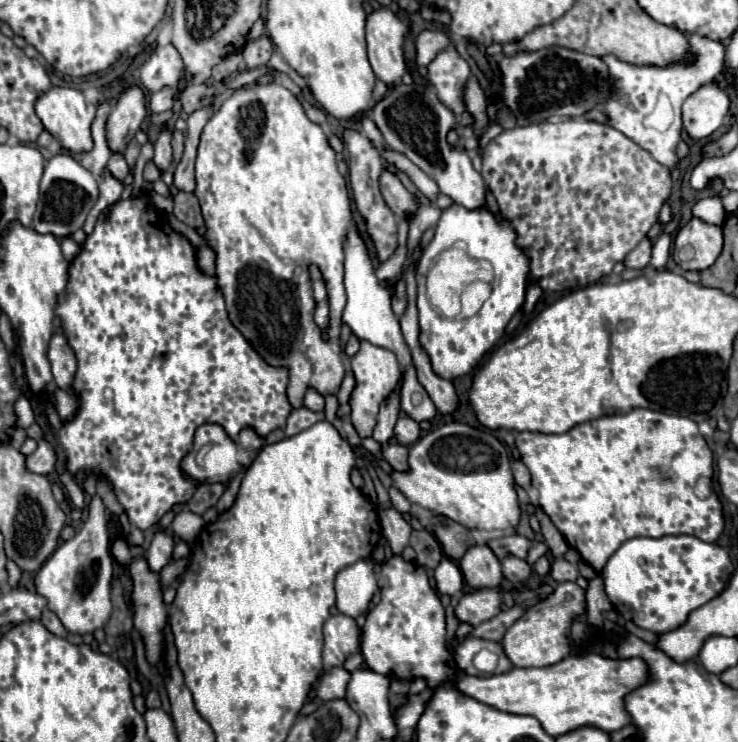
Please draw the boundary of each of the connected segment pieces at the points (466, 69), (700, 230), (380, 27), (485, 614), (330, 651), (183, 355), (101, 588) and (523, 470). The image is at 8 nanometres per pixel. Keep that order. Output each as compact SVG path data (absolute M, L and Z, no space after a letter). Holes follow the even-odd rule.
M448 46L428 64L428 80L438 90L438 98L460 116L466 108L462 102L462 86L470 78L470 66Z
M692 218L674 240L674 262L682 270L706 270L722 252L722 228L708 224L700 218Z
M380 8L368 16L368 58L376 78L382 80L388 88L400 84L406 72L406 60L402 50L406 34L408 26L402 24L388 8Z
M484 588L484 590L470 590L466 592L456 608L454 616L460 624L478 626L490 618L494 618L502 610L500 588Z
M332 614L324 622L324 650L322 650L324 668L342 666L346 656L358 650L358 642L360 630L354 618L346 614Z
M142 192L138 196L118 200L118 204L114 204L106 216L104 214L100 216L100 220L94 226L94 232L86 236L86 240L80 248L80 254L68 266L68 284L66 284L64 292L58 294L54 312L60 318L64 336L68 338L68 344L74 350L76 360L78 360L76 376L72 382L74 396L78 398L78 410L72 420L64 422L62 428L56 430L58 444L62 446L64 456L66 456L64 468L72 478L76 478L78 472L84 472L84 480L88 476L108 480L114 488L118 502L122 504L124 512L128 514L130 524L140 528L142 532L150 530L176 504L186 504L192 498L192 494L196 492L196 488L202 484L200 480L186 476L182 472L182 460L190 452L192 442L194 442L194 432L202 424L220 424L232 440L236 440L244 428L252 428L260 438L266 438L272 430L286 428L286 420L292 412L292 404L286 396L286 386L290 380L288 368L274 368L274 366L266 364L266 360L262 360L262 356L258 356L258 352L254 352L254 348L250 348L250 344L246 344L246 338L242 336L242 332L238 332L238 328L234 328L234 324L230 324L230 318L226 316L226 304L222 300L222 292L218 292L218 278L208 276L200 270L198 260L196 260L196 248L190 244L190 240L184 234L176 232L170 226L166 212L152 206L148 194Z
M98 496L90 502L90 516L84 528L68 542L64 542L56 552L44 562L38 570L34 584L36 592L48 600L48 608L58 614L68 632L88 634L96 628L102 628L110 618L110 582L112 582L112 552L110 552L110 534L104 516L104 504ZM90 542L90 552L84 554L80 546Z
M520 460L512 462L510 468L512 468L512 474L514 474L516 484L520 484L524 490L528 490L530 488L530 472L528 472L528 468Z

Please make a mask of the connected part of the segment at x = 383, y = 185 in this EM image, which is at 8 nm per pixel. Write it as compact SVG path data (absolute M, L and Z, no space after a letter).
M384 168L384 172L380 174L380 192L388 204L388 208L398 216L412 216L412 212L416 210L416 202L412 198L412 194L404 188L404 184L400 182L400 178L392 172L388 172Z

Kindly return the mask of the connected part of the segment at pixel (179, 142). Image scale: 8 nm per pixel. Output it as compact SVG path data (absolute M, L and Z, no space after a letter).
M174 130L172 134L172 148L174 148L174 164L178 164L184 152L184 134L180 130Z

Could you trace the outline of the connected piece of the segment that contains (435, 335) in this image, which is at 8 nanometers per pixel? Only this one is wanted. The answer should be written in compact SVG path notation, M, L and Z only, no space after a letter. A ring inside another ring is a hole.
M452 204L442 210L442 216L436 224L432 242L424 248L422 258L418 260L416 268L416 280L418 280L418 318L420 318L420 344L428 352L432 360L432 368L442 378L456 378L472 372L476 364L496 346L500 336L504 334L504 328L508 326L514 312L524 304L526 300L526 288L528 288L528 274L530 274L530 258L522 248L516 244L518 232L514 232L512 224L506 218L496 218L488 206L480 206L474 210L462 208L460 204ZM464 240L468 244L468 254L472 258L484 258L490 260L494 266L494 282L492 282L492 296L484 302L478 314L466 320L450 320L442 318L426 300L426 274L432 264L432 260L448 250L454 242Z

